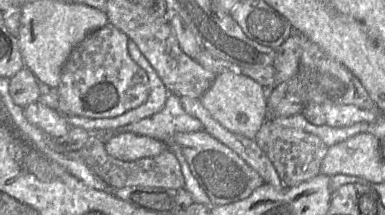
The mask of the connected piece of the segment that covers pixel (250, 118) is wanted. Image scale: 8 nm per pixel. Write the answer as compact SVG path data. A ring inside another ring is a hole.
M225 71L217 74L211 87L200 99L211 116L223 127L237 135L254 139L268 119L267 93L264 87L241 71Z

